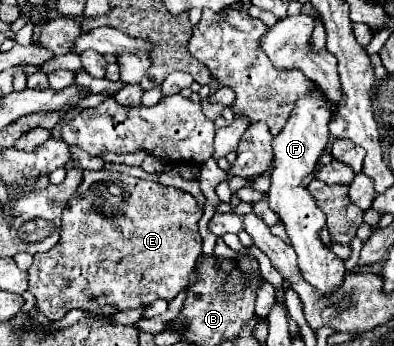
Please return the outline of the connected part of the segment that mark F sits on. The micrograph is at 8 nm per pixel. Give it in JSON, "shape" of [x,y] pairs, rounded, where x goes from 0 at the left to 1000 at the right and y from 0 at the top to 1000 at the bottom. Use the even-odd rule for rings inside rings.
{"shape":[[[810,263],[764,280],[713,384],[693,402],[693,442],[698,442],[698,483],[688,494],[688,540],[678,552],[683,598],[713,627],[718,650],[728,656],[728,679],[739,691],[744,720],[759,743],[759,777],[769,806],[794,824],[805,841],[830,847],[865,824],[876,795],[871,754],[815,697],[810,673],[825,656],[825,616],[805,592],[799,569],[784,558],[769,523],[794,500],[815,442],[835,413],[835,350],[845,338],[845,315],[835,286]]]}

